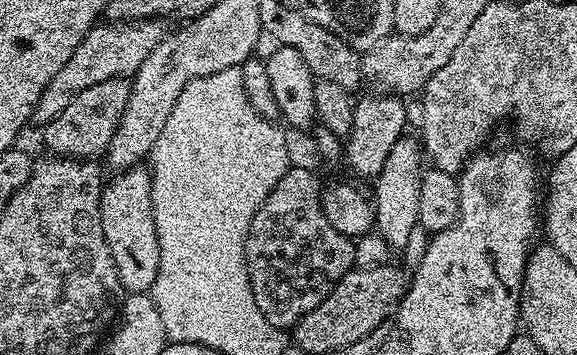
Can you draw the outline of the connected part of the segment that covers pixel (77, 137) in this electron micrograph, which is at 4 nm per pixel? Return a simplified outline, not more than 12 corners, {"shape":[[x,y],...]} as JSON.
{"shape":[[107,78],[44,125],[62,158],[97,158],[127,106],[130,81]]}

